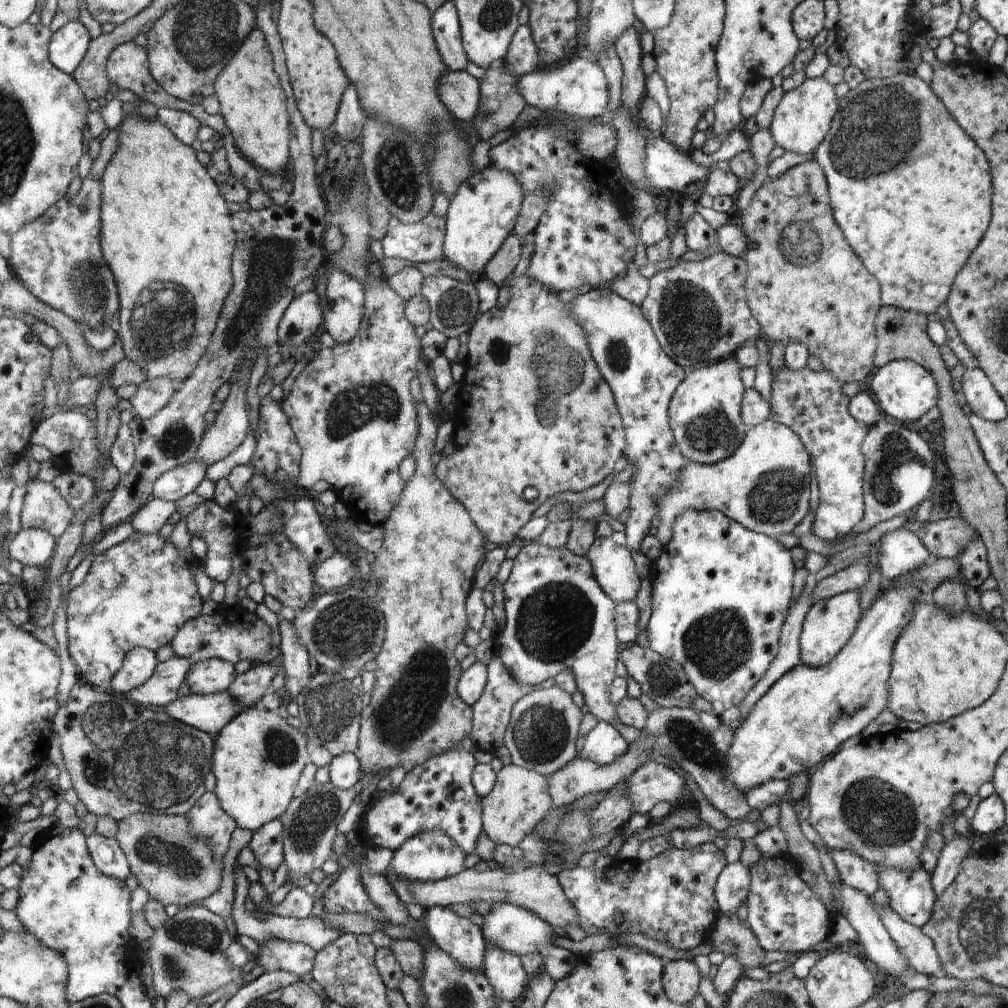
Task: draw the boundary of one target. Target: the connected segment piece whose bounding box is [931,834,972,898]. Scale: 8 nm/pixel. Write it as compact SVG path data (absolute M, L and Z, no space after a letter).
M954 834L951 840L944 842L940 858L932 872L932 888L936 892L936 898L952 884L956 878L962 860L972 850L967 836Z

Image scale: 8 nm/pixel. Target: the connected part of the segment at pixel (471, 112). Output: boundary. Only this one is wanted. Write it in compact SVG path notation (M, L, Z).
M466 71L450 72L446 104L450 104L450 112L454 112L454 116L460 114L462 120L471 122L481 106L481 83Z

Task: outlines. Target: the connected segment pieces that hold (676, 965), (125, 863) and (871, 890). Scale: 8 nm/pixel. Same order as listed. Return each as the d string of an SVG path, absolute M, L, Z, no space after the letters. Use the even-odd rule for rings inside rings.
M678 959L667 961L662 975L662 984L664 985L666 996L671 1001L682 1004L690 1002L698 995L698 986L700 986L700 973L698 966L694 961Z
M98 833L89 836L89 849L102 872L126 882L133 872L128 855L117 837L106 837Z
M848 850L831 851L832 860L840 875L839 880L842 880L846 886L860 890L872 899L878 888L878 879L873 864Z

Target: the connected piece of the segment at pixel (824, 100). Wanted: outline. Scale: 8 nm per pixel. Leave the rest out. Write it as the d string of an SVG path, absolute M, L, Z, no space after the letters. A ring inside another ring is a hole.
M823 76L807 78L797 88L785 92L774 112L772 126L769 129L775 146L784 148L785 152L814 155L822 140L829 134L830 124L838 110L840 110L840 100L836 96L835 87Z

